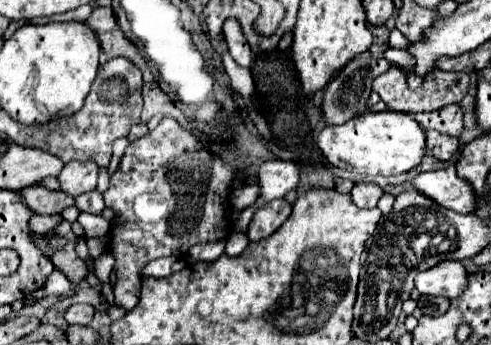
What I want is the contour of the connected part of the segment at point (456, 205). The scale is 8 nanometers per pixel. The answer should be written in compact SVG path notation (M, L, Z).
M454 166L418 172L412 178L412 184L418 192L448 210L458 214L470 214L474 210L474 190L470 184L458 178Z

